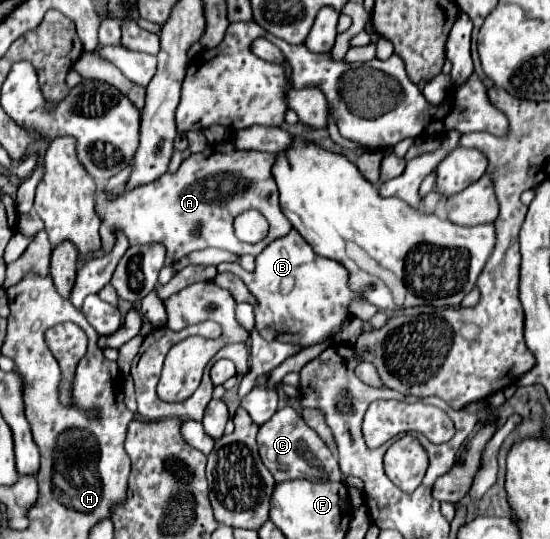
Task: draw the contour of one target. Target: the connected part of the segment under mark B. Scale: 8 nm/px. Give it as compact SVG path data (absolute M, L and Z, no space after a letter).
M294 229L286 237L272 241L256 257L253 272L243 270L238 262L221 263L217 271L232 271L256 297L256 329L266 341L284 341L300 347L326 343L352 317L350 303L364 299L358 291L350 289L348 269L334 259L314 253Z

